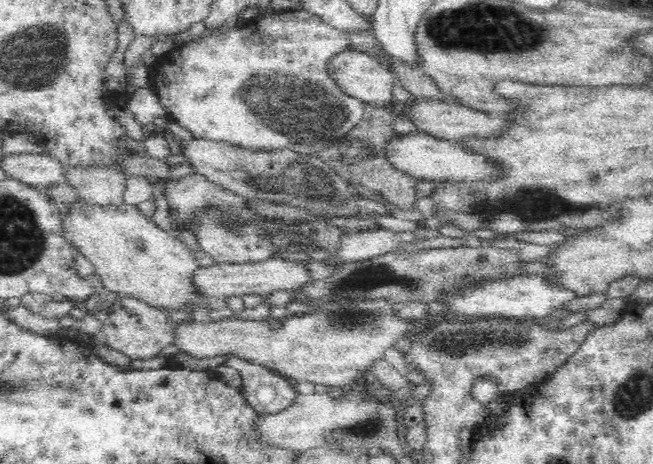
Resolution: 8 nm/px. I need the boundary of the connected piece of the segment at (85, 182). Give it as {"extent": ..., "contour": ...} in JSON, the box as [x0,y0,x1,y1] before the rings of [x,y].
{"extent":[61,163,127,204],"contour":[[[61,163],[65,183],[71,186],[80,199],[92,204],[124,203],[127,177],[116,167],[94,163],[91,165],[69,165]]]}

